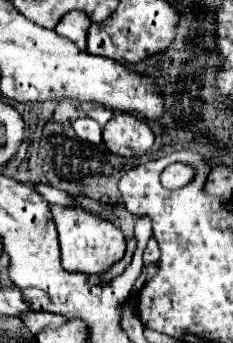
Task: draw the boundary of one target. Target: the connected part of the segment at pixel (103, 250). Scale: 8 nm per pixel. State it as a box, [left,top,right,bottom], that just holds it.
[52,206,124,274]

